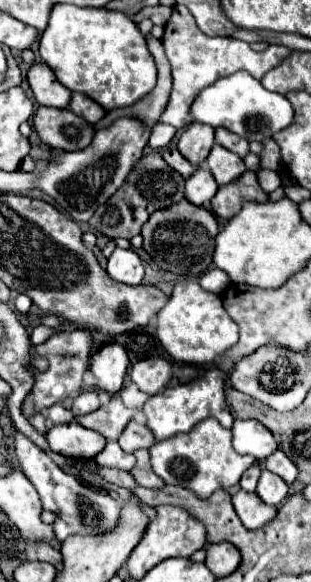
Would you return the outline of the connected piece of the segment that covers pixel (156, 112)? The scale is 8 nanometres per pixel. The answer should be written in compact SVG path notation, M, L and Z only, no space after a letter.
M151 33L145 39L147 39L147 47L149 47L149 51L151 51L151 55L155 57L155 63L157 63L157 85L155 85L155 89L131 107L115 109L115 111L107 113L105 119L95 123L95 129L103 129L103 127L111 125L119 117L139 119L149 129L159 121L159 117L161 117L161 113L163 113L163 109L169 101L169 95L171 95L171 83L173 83L171 81L171 67L169 67L169 59L163 51L161 41L155 39Z

